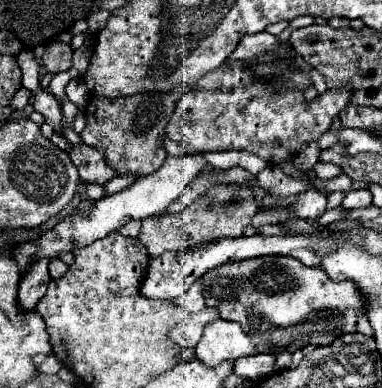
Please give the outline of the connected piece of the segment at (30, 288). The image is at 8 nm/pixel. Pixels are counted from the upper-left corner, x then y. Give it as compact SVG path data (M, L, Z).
M38 260L30 272L26 272L18 286L18 304L22 310L32 310L36 302L44 296L48 288L50 276L48 276L48 260Z

